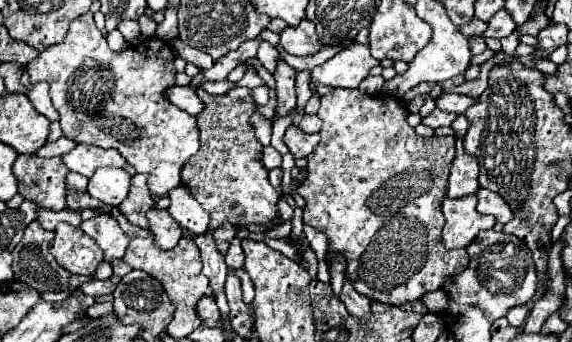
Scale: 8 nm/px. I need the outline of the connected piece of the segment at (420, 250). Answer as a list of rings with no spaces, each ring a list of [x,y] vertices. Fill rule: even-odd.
[[[335,90],[333,94],[327,94],[321,98],[321,106],[317,116],[323,120],[323,128],[321,128],[321,142],[317,146],[317,152],[313,152],[309,156],[309,164],[307,164],[307,178],[299,184],[297,192],[303,196],[305,200],[305,208],[303,208],[303,222],[307,226],[313,226],[315,230],[323,232],[329,240],[329,248],[327,248],[327,256],[335,256],[335,254],[343,254],[345,256],[345,276],[347,280],[353,284],[353,288],[367,296],[369,300],[375,302],[383,302],[383,304],[393,304],[393,306],[401,306],[405,302],[417,302],[423,298],[423,294],[439,290],[443,286],[443,282],[449,276],[461,274],[467,264],[469,264],[469,254],[467,250],[445,250],[441,246],[441,228],[443,228],[443,212],[441,212],[441,204],[445,194],[445,178],[449,176],[449,162],[453,160],[455,154],[455,136],[433,136],[433,138],[421,138],[415,134],[415,130],[407,124],[407,106],[399,100],[399,98],[385,98],[383,96],[367,96],[361,94],[359,90]]]

